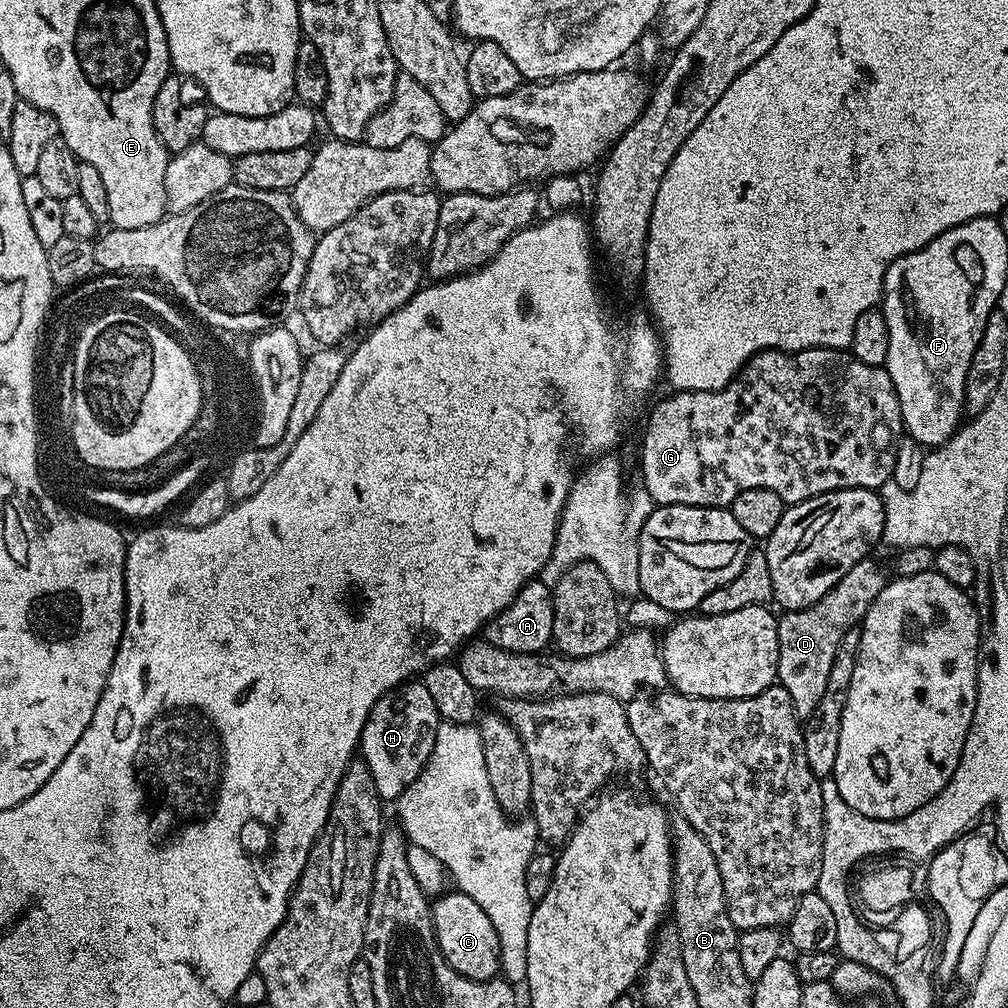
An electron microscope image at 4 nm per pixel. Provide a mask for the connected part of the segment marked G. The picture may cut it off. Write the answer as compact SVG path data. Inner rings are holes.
M807 348L801 352L778 352L769 350L758 352L748 359L739 374L722 390L717 392L677 392L660 400L652 408L648 416L648 429L644 432L644 449L640 452L640 472L644 475L643 491L650 494L653 505L685 504L695 508L728 508L734 498L742 490L765 488L774 490L785 505L791 506L814 498L818 494L826 494L843 488L871 488L879 490L886 481L892 479L894 470L894 454L896 441L902 428L900 419L900 403L894 390L894 382L890 382L887 367L879 364L858 362L851 351L839 348Z

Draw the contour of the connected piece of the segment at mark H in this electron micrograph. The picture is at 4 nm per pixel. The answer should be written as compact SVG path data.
M405 682L374 702L374 710L370 710L360 735L358 752L374 778L374 786L378 786L381 801L396 802L422 773L434 750L434 738L440 723L434 698L430 698L430 690L426 690L422 682Z

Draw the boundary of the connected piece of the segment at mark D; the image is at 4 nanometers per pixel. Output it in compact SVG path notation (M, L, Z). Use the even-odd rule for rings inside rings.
M876 565L858 566L854 572L847 571L818 602L808 608L788 610L777 619L778 626L778 670L779 687L790 694L797 716L806 718L818 706L822 694L826 694L826 682L830 678L830 666L834 666L834 654L846 634L846 630L857 627L870 610L876 590L885 588L889 580L882 580Z

